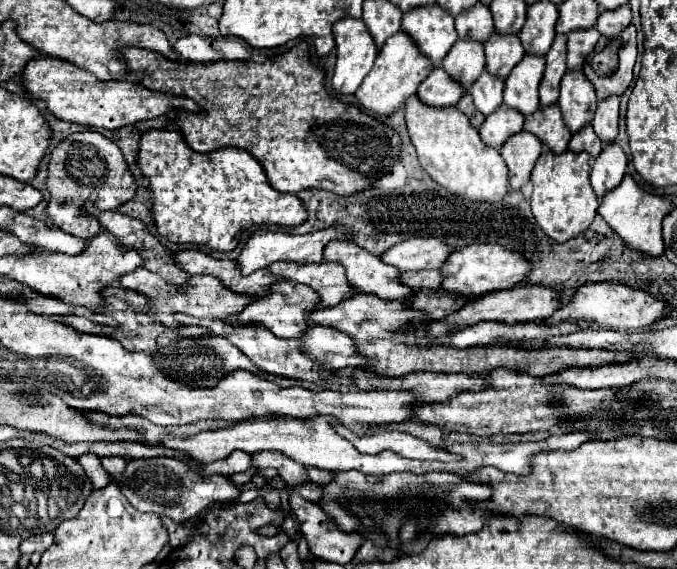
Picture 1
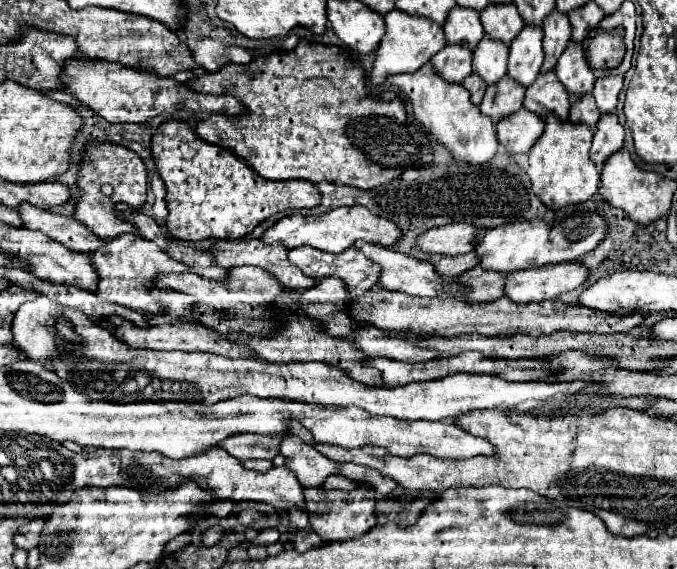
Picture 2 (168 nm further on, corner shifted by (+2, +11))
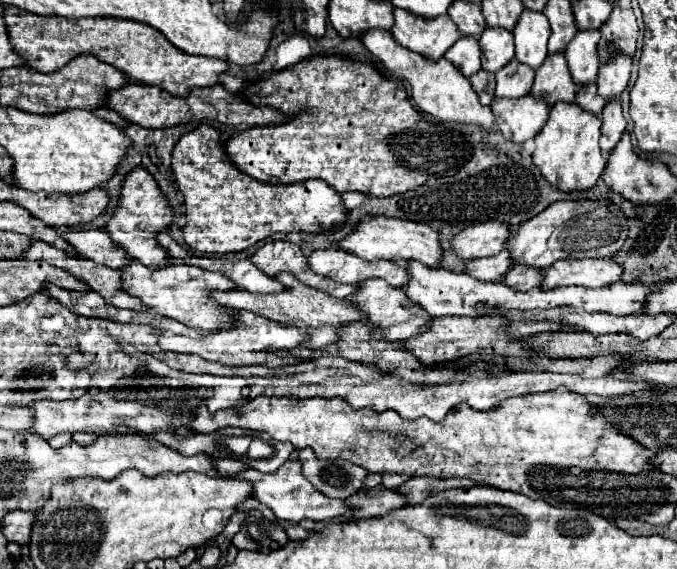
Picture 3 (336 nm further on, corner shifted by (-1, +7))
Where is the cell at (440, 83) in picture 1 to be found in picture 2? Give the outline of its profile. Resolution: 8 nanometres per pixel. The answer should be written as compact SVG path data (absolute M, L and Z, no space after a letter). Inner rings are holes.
M445 46L439 50L429 64L447 82L463 82L467 76L471 76L471 52L467 48L455 48L455 46Z

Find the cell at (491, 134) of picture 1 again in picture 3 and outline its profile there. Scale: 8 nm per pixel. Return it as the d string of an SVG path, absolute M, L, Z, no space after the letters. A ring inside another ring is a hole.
M514 58L496 72L496 98L522 98L530 92L532 82L534 70Z

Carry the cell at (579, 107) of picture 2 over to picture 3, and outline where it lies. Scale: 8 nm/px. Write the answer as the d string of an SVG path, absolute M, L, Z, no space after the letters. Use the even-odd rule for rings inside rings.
M596 82L592 84L586 84L586 86L580 86L578 92L576 92L576 100L574 100L580 108L588 110L588 112L594 112L594 114L600 114L606 100L602 100L602 96L598 96L598 86Z

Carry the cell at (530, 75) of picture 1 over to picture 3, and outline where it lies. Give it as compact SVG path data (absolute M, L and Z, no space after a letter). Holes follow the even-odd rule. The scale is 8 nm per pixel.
M524 10L512 34L516 40L516 58L520 62L526 62L530 68L538 70L548 54L546 50L548 36L550 36L548 18L542 12Z

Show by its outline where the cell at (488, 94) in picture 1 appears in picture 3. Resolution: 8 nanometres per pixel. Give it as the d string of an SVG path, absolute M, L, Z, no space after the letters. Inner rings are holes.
M486 26L480 38L480 50L482 50L482 68L486 72L500 70L514 58L512 32L506 32L504 28Z

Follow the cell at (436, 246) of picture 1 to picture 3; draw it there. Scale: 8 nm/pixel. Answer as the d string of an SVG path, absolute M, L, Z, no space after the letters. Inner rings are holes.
M484 222L464 228L452 240L454 252L464 260L474 260L482 256L496 256L506 248L506 240L510 238L510 228L500 222Z

